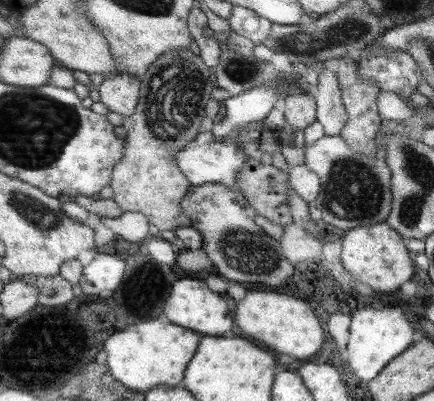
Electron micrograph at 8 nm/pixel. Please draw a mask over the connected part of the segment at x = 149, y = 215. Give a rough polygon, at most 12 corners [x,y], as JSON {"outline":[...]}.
{"outline":[[187,49],[161,53],[122,126],[113,201],[158,231],[189,226],[172,158],[216,87]]}

